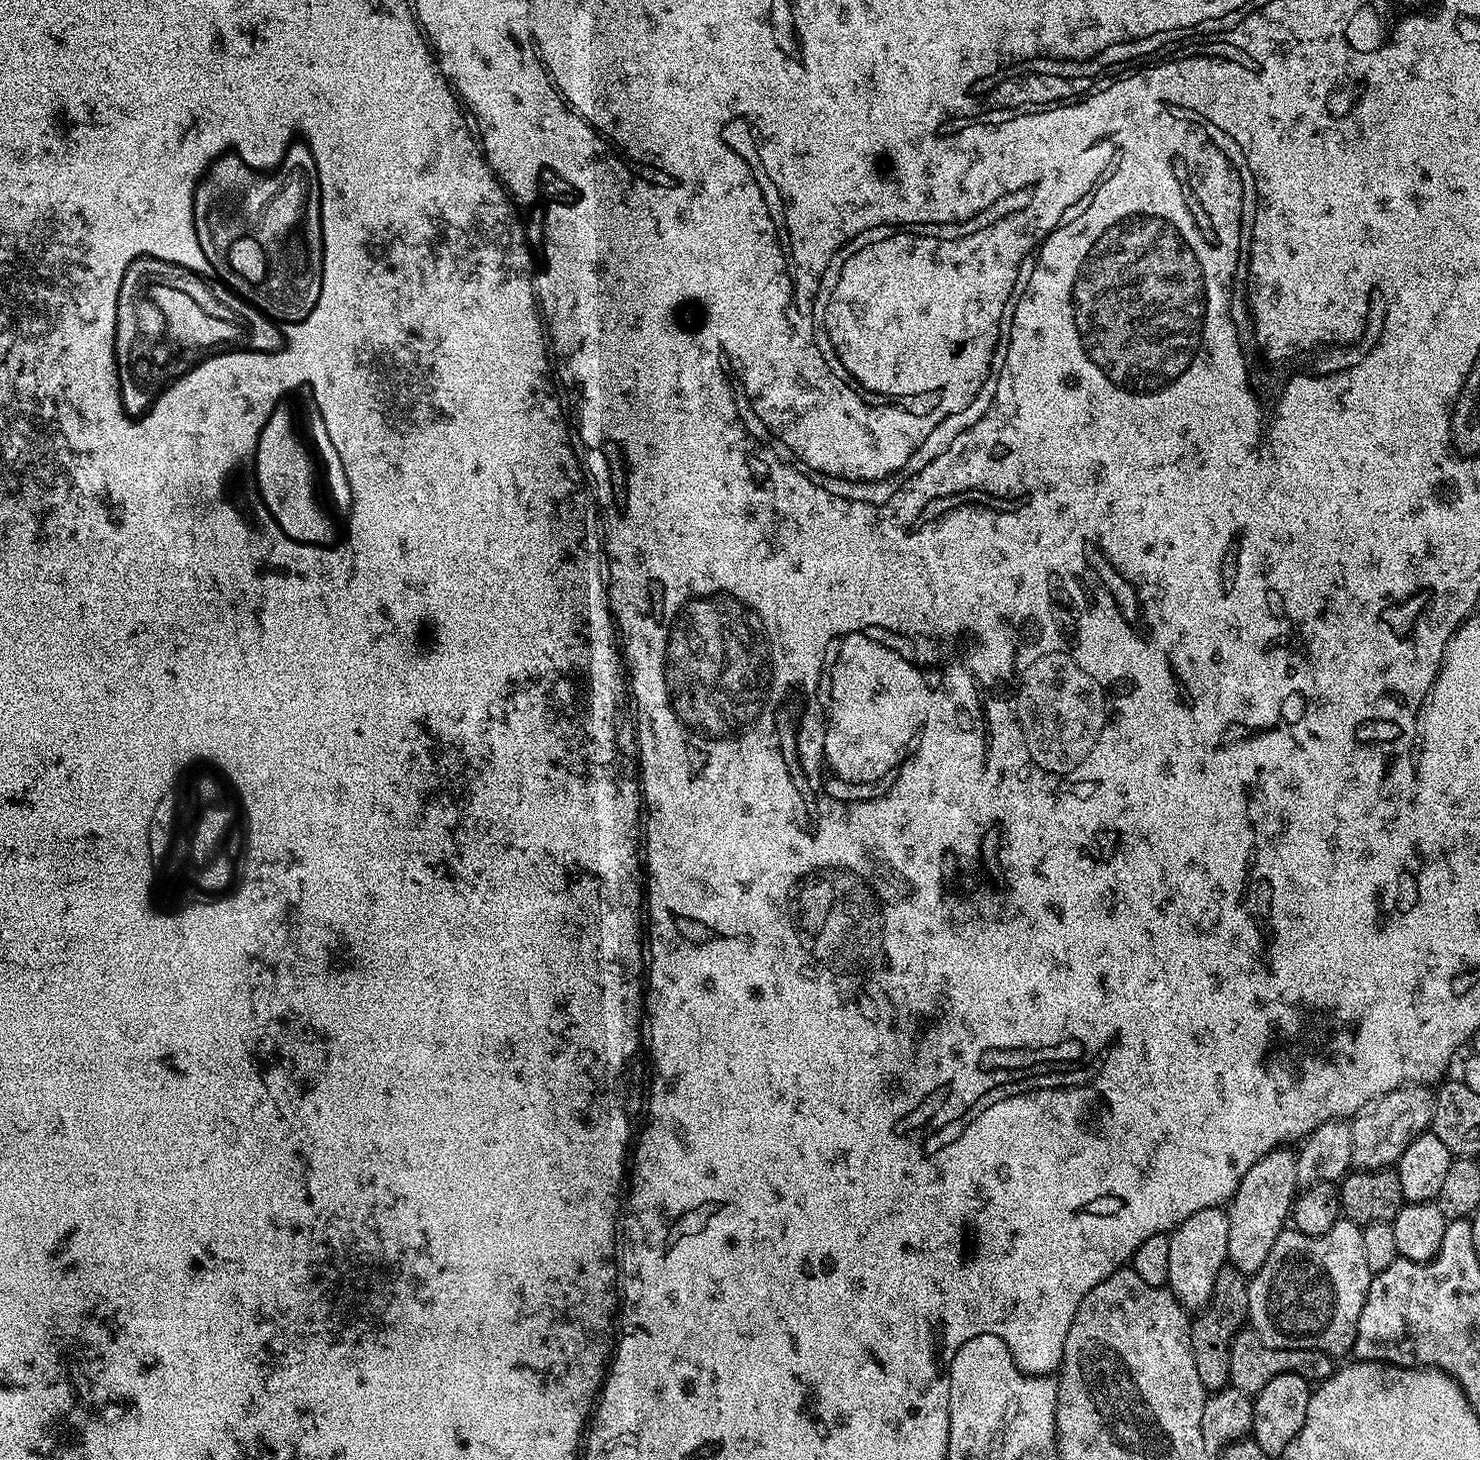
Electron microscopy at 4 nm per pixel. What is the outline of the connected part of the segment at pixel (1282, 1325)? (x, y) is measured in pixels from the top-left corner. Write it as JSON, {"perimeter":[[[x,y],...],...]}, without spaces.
{"perimeter":[[[1342,1218],[1326,1234],[1321,1236],[1307,1236],[1295,1230],[1285,1230],[1280,1233],[1280,1237],[1274,1242],[1266,1262],[1248,1280],[1248,1320],[1250,1321],[1251,1331],[1260,1335],[1260,1340],[1266,1346],[1271,1348],[1301,1348],[1302,1350],[1314,1350],[1315,1352],[1325,1352],[1327,1356],[1339,1358],[1339,1356],[1348,1356],[1352,1350],[1354,1334],[1358,1326],[1358,1314],[1362,1314],[1362,1306],[1366,1302],[1366,1294],[1370,1290],[1370,1282],[1374,1273],[1370,1266],[1366,1266],[1366,1253],[1362,1250],[1362,1227],[1355,1224],[1354,1221]]]}

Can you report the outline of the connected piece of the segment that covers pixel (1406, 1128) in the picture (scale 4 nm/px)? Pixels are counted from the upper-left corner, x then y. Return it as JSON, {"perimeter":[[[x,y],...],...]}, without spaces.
{"perimeter":[[[1405,1084],[1404,1087],[1372,1101],[1351,1121],[1353,1165],[1365,1172],[1392,1168],[1413,1138],[1431,1125],[1435,1105],[1435,1091],[1423,1084]]]}

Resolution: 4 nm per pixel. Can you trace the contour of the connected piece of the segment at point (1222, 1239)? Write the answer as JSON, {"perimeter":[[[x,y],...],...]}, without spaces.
{"perimeter":[[[1223,1207],[1198,1210],[1176,1225],[1168,1236],[1170,1242],[1170,1274],[1167,1287],[1176,1295],[1176,1301],[1186,1310],[1202,1310],[1214,1290],[1218,1270],[1226,1267],[1230,1222]]]}

